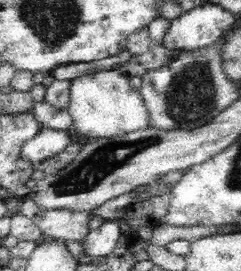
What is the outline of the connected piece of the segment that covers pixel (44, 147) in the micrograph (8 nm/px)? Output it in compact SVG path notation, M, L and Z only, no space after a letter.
M40 129L34 139L30 139L21 147L20 157L26 163L38 166L45 159L56 155L62 151L68 144L74 141L70 131L54 131L50 129Z

